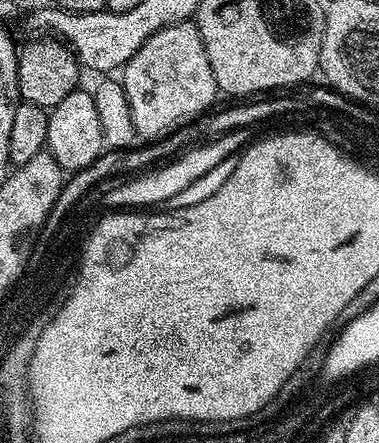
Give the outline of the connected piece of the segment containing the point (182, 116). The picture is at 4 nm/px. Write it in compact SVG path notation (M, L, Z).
M183 21L150 35L124 66L122 84L126 103L130 103L134 131L144 143L160 141L178 132L183 125L203 118L218 98L214 71L210 71L202 35L192 21Z

